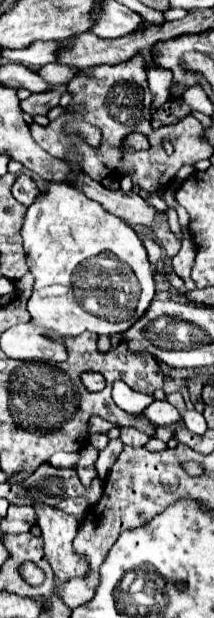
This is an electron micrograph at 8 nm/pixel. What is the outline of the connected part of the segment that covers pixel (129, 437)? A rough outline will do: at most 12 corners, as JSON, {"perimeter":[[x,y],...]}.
{"perimeter":[[123,427],[119,439],[125,445],[143,447],[149,441],[145,433]]}

